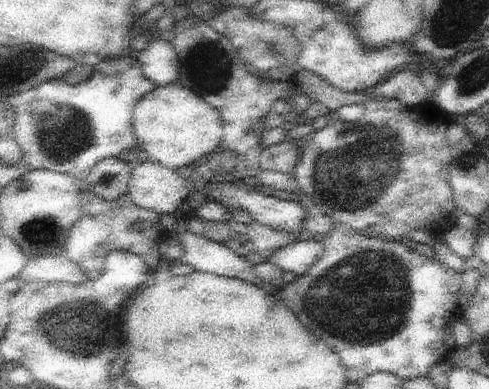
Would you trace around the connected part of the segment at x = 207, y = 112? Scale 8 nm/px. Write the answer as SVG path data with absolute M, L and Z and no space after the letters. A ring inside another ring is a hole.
M176 81L165 87L157 86L135 104L133 129L149 160L178 169L184 165L195 166L222 148L224 121L220 112L202 96Z

